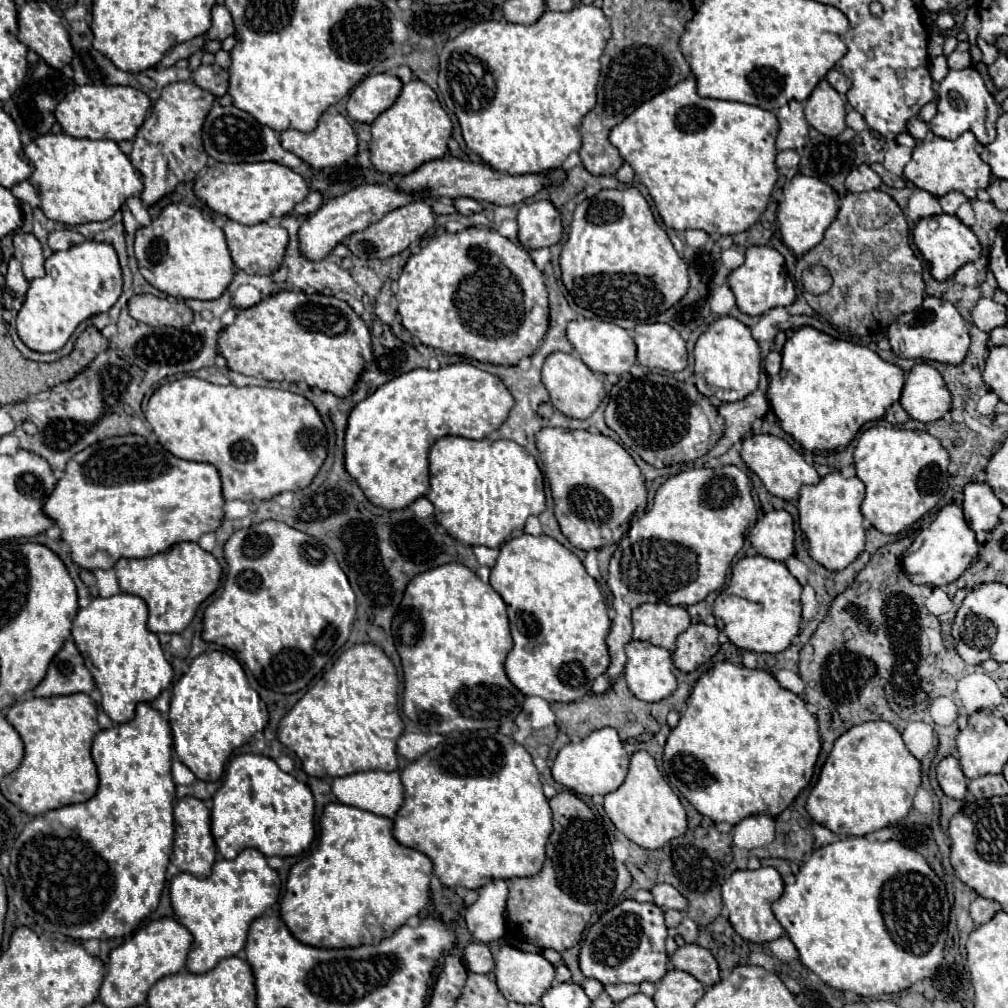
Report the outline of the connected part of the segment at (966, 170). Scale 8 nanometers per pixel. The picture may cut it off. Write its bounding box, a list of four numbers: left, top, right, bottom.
[904,132,992,200]

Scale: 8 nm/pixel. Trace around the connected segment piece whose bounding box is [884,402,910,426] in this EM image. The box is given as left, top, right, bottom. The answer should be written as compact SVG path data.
M896 402L896 404L892 404L890 408L888 408L888 412L886 412L886 422L890 422L890 424L894 424L894 426L900 426L900 424L904 424L910 416L904 412L904 408Z

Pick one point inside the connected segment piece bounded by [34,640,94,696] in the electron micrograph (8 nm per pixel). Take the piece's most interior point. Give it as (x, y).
(67, 674)

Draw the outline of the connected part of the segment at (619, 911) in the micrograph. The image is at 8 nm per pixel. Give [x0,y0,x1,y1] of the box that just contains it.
[580,900,666,986]

